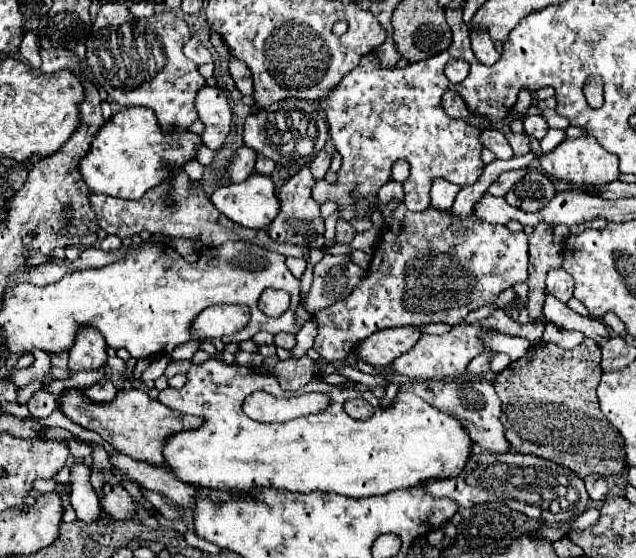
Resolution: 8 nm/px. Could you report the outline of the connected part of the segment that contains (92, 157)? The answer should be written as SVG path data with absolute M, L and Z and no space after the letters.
M144 106L126 108L114 114L94 136L90 150L78 164L78 172L96 194L106 194L124 200L138 200L150 188L158 186L166 178L164 162L176 162L176 168L186 164L196 156L200 136L190 132L180 132L176 136L166 136L152 110Z

